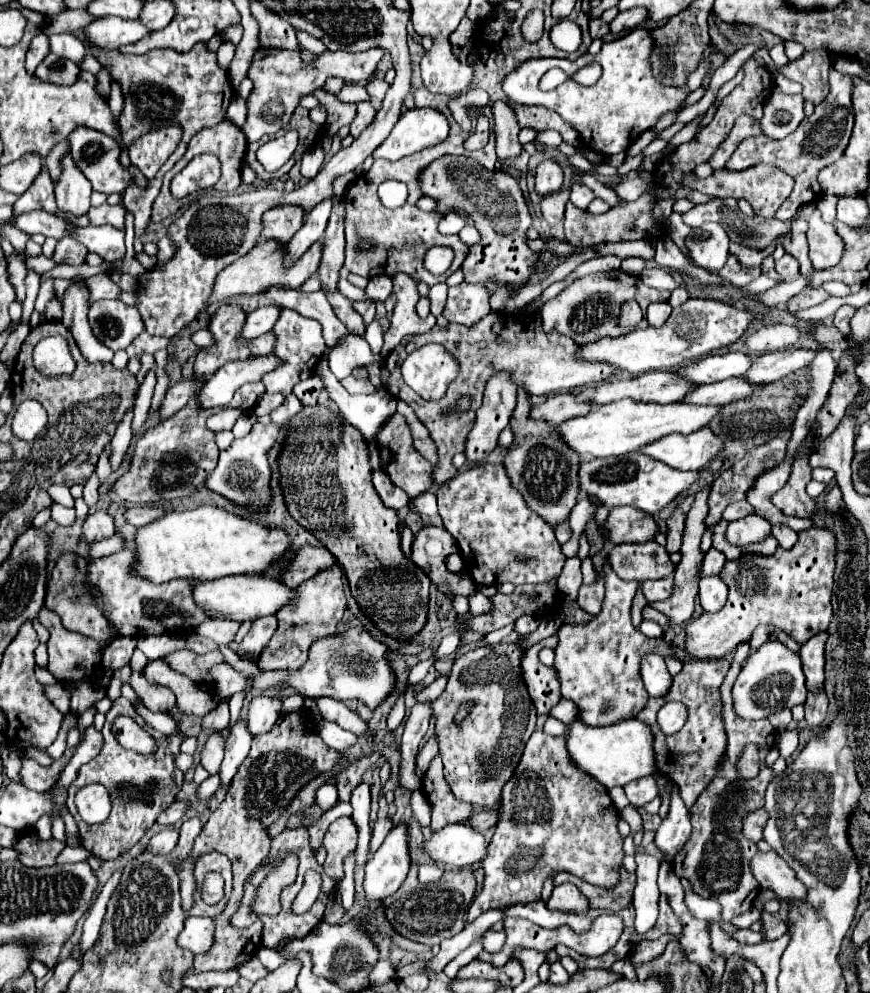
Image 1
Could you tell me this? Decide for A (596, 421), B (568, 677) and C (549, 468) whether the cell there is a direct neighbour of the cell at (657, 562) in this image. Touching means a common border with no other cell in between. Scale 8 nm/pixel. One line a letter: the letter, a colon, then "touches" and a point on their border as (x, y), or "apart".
A: apart
B: touches (619, 576)
C: apart

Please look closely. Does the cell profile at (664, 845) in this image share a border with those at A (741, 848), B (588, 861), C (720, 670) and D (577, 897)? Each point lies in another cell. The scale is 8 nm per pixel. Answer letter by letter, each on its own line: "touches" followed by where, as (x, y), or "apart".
A: touches (689, 834)
B: apart
C: touches (681, 798)
D: apart

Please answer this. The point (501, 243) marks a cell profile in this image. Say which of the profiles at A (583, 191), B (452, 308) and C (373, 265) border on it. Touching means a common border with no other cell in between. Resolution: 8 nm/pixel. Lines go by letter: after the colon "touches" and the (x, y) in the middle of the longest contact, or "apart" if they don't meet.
A: apart
B: touches (480, 282)
C: touches (451, 155)

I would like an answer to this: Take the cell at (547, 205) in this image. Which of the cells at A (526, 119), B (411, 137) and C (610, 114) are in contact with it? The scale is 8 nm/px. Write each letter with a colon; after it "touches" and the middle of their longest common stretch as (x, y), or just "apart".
A: apart
B: apart
C: apart

